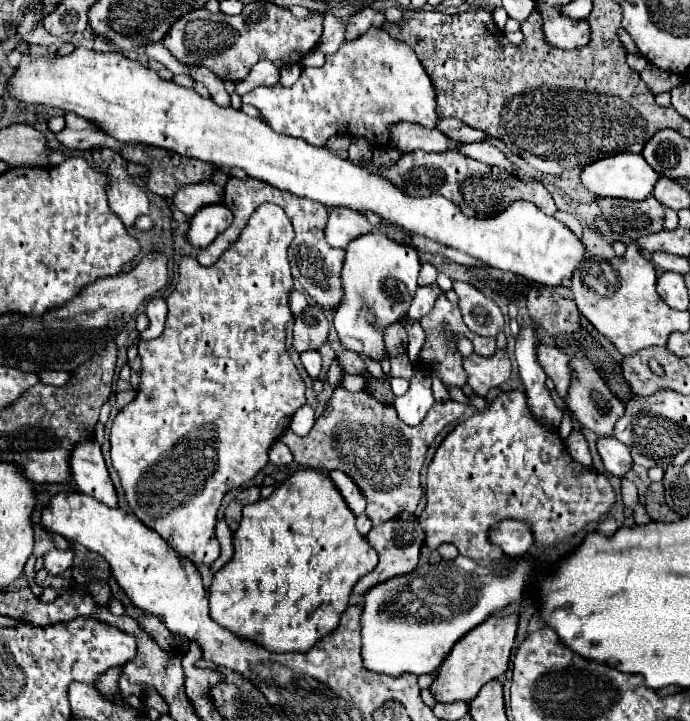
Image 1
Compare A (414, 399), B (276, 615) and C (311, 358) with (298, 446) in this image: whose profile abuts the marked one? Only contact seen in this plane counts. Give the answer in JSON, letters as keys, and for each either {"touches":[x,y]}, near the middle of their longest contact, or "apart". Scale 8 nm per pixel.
{"A":{"touches":[406,422]},"B":{"touches":[315,469]},"C":"apart"}

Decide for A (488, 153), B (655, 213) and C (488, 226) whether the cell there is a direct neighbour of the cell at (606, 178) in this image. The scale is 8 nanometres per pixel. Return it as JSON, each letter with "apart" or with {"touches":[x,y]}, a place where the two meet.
{"A":"apart","B":{"touches":[624,198]},"C":"apart"}

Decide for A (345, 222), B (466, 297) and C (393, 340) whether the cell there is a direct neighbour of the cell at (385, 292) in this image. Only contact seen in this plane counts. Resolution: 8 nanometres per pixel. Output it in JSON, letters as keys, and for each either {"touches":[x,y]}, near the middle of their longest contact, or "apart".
{"A":{"touches":[358,237]},"B":"apart","C":{"touches":[383,336]}}

